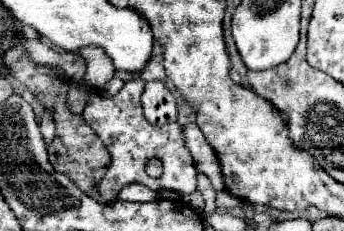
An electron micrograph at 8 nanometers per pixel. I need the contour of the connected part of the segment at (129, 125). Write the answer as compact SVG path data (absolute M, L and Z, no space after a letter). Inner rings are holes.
M138 79L126 81L124 87L116 97L110 99L98 99L98 95L90 97L90 103L84 109L84 119L90 123L90 127L98 133L102 143L112 155L112 163L108 167L106 177L98 183L98 193L104 201L116 199L120 189L130 183L142 183L156 189L172 189L176 193L186 195L197 189L197 169L194 165L192 155L188 147L184 145L182 126L177 122L168 123L163 126L154 126L148 123L140 107L140 95L142 95L144 83ZM150 159L160 159L164 165L164 173L158 179L152 179L146 173L146 163Z

